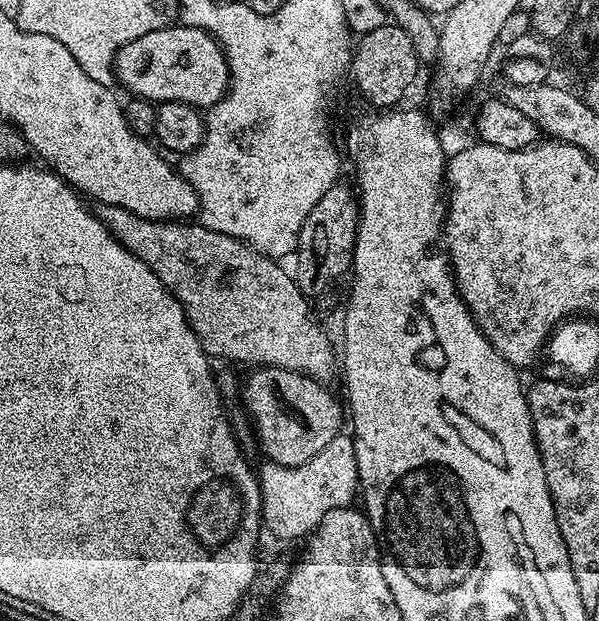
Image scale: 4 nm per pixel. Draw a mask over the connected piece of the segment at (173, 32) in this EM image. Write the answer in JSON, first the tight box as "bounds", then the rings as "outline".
{"bounds":[114,24,231,108],"outline":[[[175,24],[165,26],[140,40],[120,48],[114,61],[114,76],[136,98],[159,102],[186,102],[190,106],[209,108],[226,95],[231,83],[230,63],[222,45],[207,31]]]}

